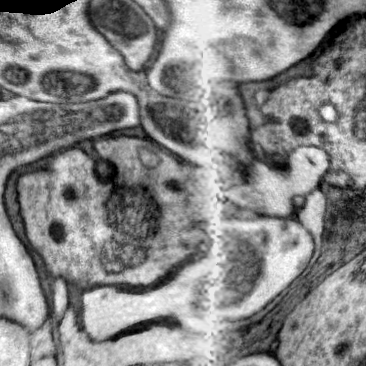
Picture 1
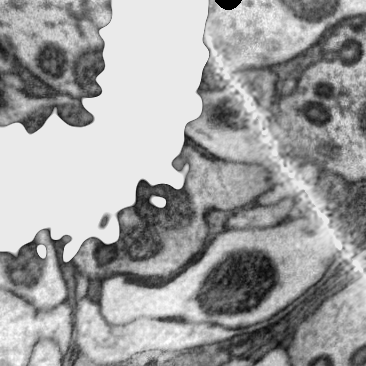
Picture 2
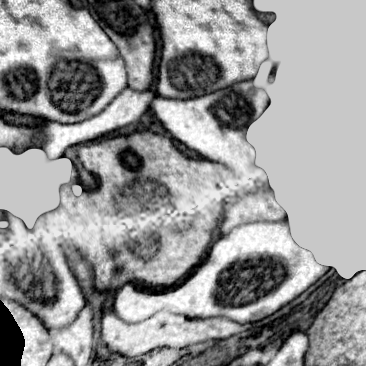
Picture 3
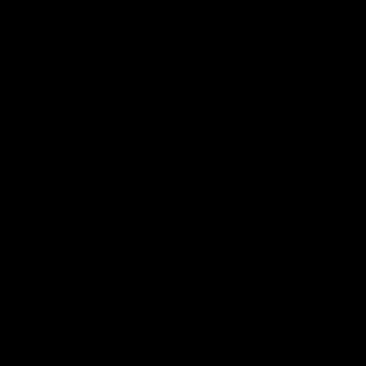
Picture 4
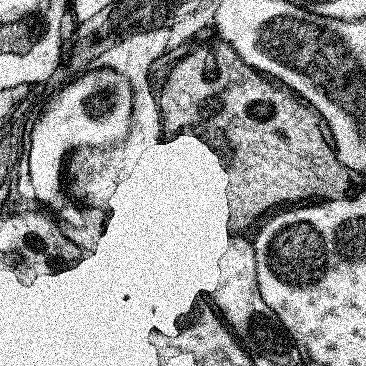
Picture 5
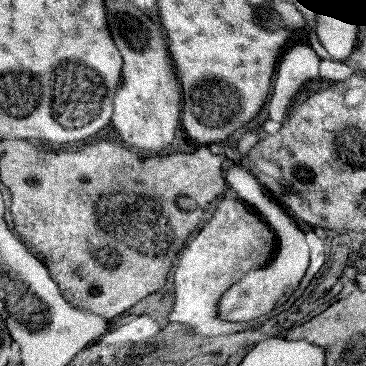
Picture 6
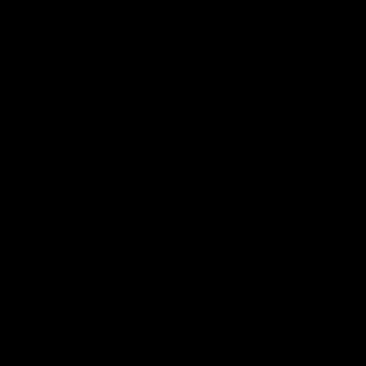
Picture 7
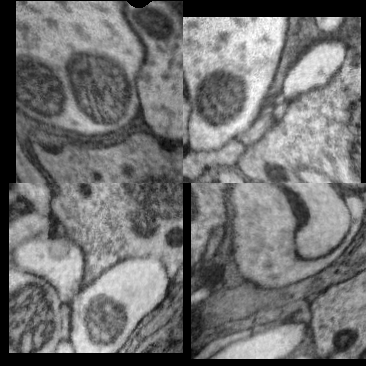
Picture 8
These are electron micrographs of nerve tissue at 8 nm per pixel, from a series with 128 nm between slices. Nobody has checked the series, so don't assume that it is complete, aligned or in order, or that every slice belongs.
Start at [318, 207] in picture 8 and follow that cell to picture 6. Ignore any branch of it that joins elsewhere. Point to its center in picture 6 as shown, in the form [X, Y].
[259, 293]

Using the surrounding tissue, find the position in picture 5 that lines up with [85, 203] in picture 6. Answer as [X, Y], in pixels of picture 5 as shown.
[248, 148]

